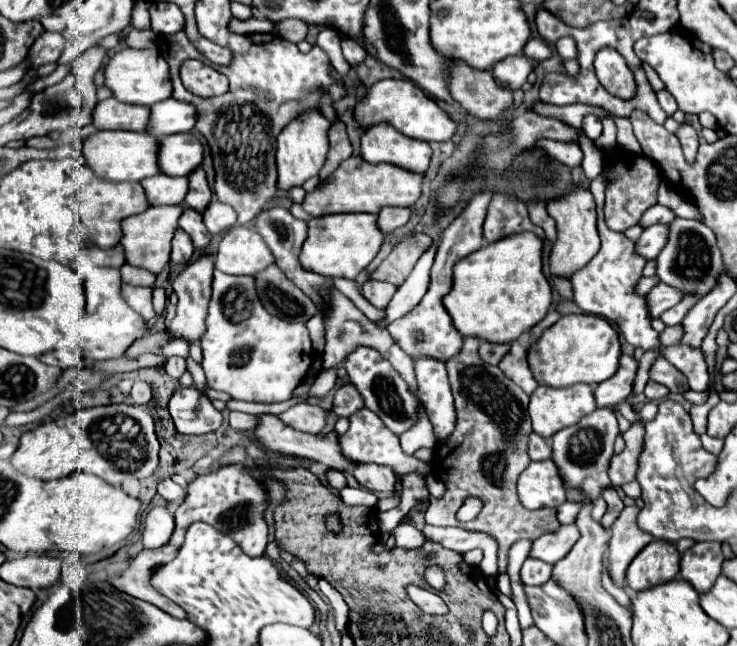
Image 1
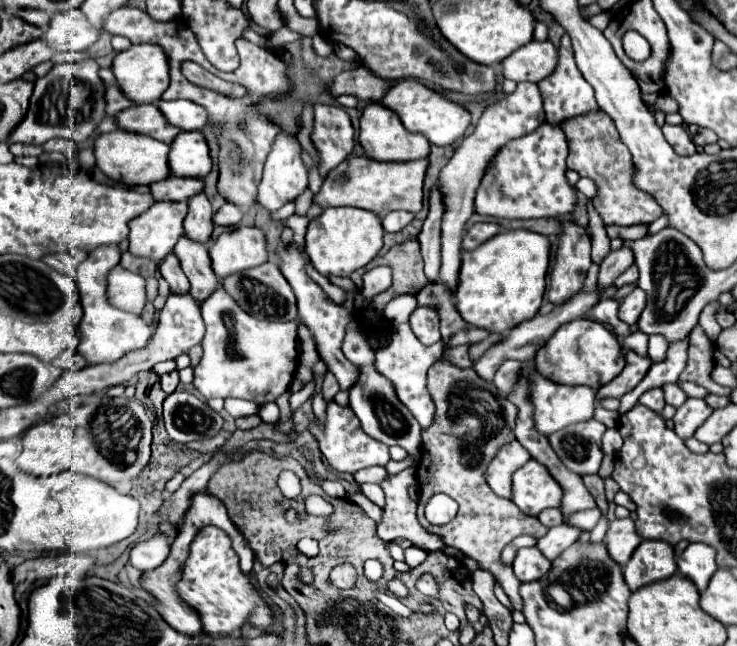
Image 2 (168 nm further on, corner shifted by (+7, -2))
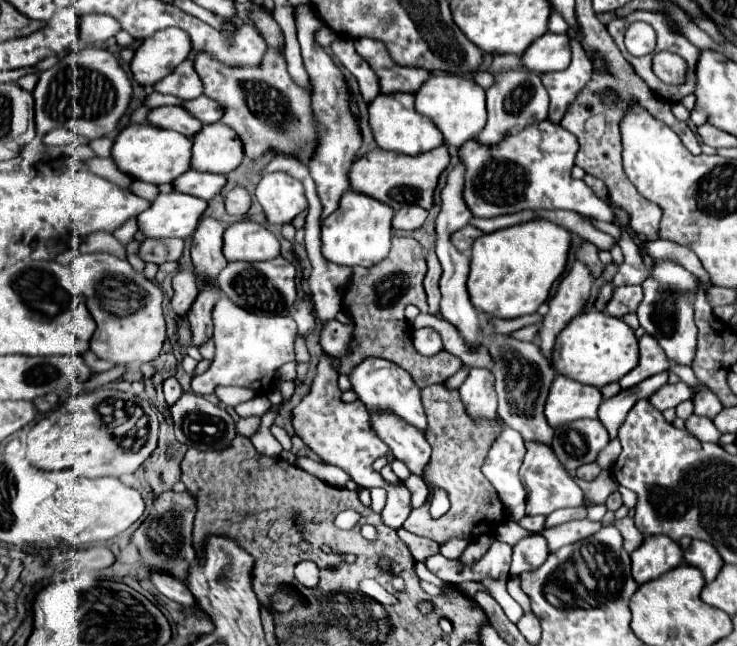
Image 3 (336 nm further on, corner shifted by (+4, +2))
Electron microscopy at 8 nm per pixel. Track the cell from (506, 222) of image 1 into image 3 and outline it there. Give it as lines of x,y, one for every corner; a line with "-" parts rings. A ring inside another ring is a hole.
469,224
469,226
463,226
463,228
459,228
457,232
453,232
453,234
451,234
451,242
453,242
453,246
455,246
459,252
469,252
471,246
473,246
473,242
475,242
479,236
483,236
483,232

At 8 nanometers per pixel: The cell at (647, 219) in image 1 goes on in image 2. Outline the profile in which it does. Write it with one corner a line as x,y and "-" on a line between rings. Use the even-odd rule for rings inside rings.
640,224
640,226
606,226
606,232
610,238
622,238
622,240
636,240
648,234
648,226

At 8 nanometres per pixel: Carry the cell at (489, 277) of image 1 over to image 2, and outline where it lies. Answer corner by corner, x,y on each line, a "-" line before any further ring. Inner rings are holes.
528,230
500,232
476,250
462,252
458,288
454,292
462,320
486,332
506,334
514,326
534,318
544,296
548,252
548,238

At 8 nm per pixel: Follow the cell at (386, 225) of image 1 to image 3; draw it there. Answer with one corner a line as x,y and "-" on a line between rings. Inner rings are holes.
417,206
401,208
393,216
393,228
395,230
417,230
423,226
425,218
427,218
427,210
423,208
417,208

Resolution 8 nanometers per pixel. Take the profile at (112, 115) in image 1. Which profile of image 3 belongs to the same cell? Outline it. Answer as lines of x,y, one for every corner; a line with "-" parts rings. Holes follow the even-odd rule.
183,106
153,108
149,114
149,122
153,126
159,126
159,128
177,130
189,138
193,138
203,128
203,124
195,116
191,116

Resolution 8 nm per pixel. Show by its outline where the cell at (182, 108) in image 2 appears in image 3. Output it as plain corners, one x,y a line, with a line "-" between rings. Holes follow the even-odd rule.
197,96
193,100
187,100
183,106
193,116
197,116
203,124
213,124
223,118
223,106
217,100
211,100
207,96

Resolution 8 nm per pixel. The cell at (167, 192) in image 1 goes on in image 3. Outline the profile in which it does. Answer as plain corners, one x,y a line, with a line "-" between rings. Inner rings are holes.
189,170
189,172
185,172
185,176
179,176
173,184
175,184
175,190
179,190
183,194
191,194
191,196
197,196
203,200
211,200
225,188
227,176

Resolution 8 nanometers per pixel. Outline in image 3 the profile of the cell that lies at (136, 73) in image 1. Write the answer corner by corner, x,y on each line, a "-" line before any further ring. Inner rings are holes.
165,28
145,38
131,62
133,78
147,86
171,74
191,52
191,38
181,28

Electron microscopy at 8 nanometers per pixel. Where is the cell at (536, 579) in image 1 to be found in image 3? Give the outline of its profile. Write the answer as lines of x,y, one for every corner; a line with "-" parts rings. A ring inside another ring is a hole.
531,534
519,540
513,546
513,560
511,560
511,576
519,576
521,572
539,568
545,558
549,556
547,542
541,534

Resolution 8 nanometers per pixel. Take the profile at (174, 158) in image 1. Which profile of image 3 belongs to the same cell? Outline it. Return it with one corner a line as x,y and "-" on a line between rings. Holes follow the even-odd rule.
223,122
207,124
193,136
193,168
201,172
227,174
243,160
243,142

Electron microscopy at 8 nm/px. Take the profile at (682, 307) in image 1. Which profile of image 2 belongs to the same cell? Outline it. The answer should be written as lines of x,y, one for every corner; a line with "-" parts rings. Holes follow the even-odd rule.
652,334
652,336
650,336
648,356
650,356
654,362
664,360
664,356
666,356
666,348
668,348
668,342
664,340
664,336
660,336
660,334

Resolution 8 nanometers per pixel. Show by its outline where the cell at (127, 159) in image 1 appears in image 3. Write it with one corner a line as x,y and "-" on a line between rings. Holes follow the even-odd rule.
129,124
117,134
111,158
119,164
121,172
133,176
135,180
159,186
165,182
173,182
175,178
191,170
191,146
191,138
175,130
157,128
153,124

